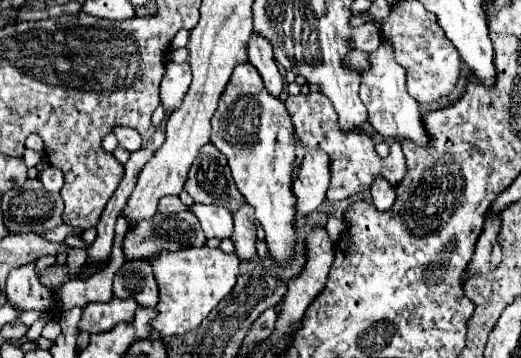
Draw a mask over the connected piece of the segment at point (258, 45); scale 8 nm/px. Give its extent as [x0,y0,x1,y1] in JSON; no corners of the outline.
[249,32,285,98]

